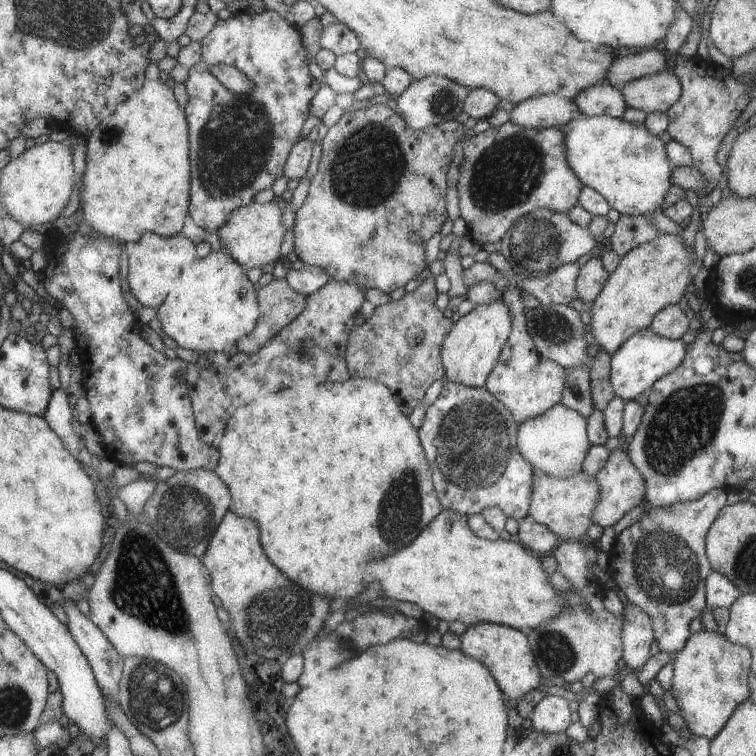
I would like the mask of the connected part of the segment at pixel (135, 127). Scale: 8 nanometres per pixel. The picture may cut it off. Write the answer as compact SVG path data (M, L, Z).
M147 79L138 91L130 94L122 103L118 104L113 114L106 116L97 127L95 127L85 138L86 154L85 154L85 169L83 170L82 190L79 193L79 202L81 201L81 208L83 209L82 221L92 228L93 232L99 233L101 236L117 239L119 242L134 243L142 238L143 234L153 233L162 237L173 236L179 234L185 214L187 214L187 198L190 195L190 164L187 158L187 122L185 122L183 110L179 108L179 104L175 102L173 92L165 86L164 82L159 82L159 79Z

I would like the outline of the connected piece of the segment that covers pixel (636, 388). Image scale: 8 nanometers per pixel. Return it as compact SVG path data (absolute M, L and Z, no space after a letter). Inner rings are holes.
M649 327L631 334L630 338L610 356L609 376L614 396L625 403L630 401L643 390L653 386L663 375L677 368L685 359L685 354L686 348L683 348L681 339L660 337Z

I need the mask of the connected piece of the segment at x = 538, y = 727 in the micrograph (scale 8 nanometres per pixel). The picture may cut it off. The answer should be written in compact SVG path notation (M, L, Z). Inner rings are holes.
M543 695L529 714L533 731L563 733L569 727L569 702L556 695Z

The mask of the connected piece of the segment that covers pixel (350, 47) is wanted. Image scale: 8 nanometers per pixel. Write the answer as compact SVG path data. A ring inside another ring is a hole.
M339 21L322 26L321 35L319 36L321 49L330 50L335 56L345 53L359 53L361 44L358 36Z

